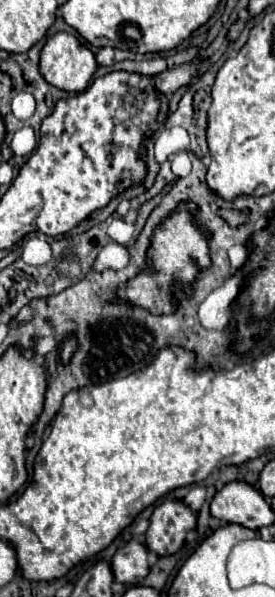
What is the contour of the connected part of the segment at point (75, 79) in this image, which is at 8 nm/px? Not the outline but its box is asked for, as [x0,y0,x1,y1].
[39,33,97,93]

